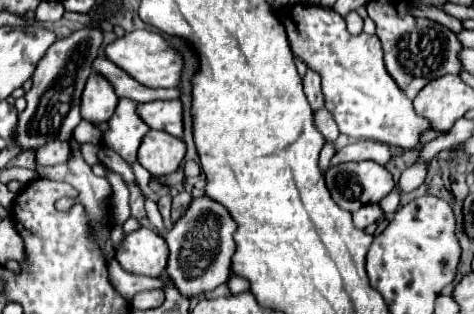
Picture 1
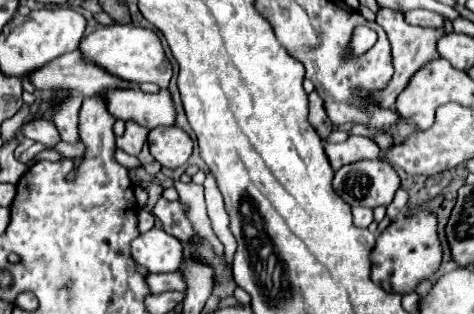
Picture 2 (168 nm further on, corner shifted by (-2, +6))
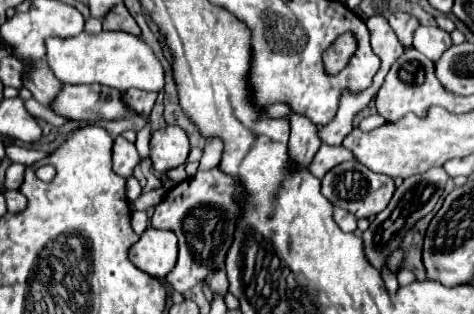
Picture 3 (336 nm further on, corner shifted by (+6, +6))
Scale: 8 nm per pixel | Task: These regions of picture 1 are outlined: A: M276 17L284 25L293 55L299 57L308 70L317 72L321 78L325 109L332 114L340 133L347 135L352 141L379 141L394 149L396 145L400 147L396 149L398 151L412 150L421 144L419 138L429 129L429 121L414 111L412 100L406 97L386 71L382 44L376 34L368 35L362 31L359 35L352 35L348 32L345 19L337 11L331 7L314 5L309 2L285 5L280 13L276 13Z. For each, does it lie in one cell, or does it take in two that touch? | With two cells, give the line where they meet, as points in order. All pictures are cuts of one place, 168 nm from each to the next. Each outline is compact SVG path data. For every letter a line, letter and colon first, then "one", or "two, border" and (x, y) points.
A: one

